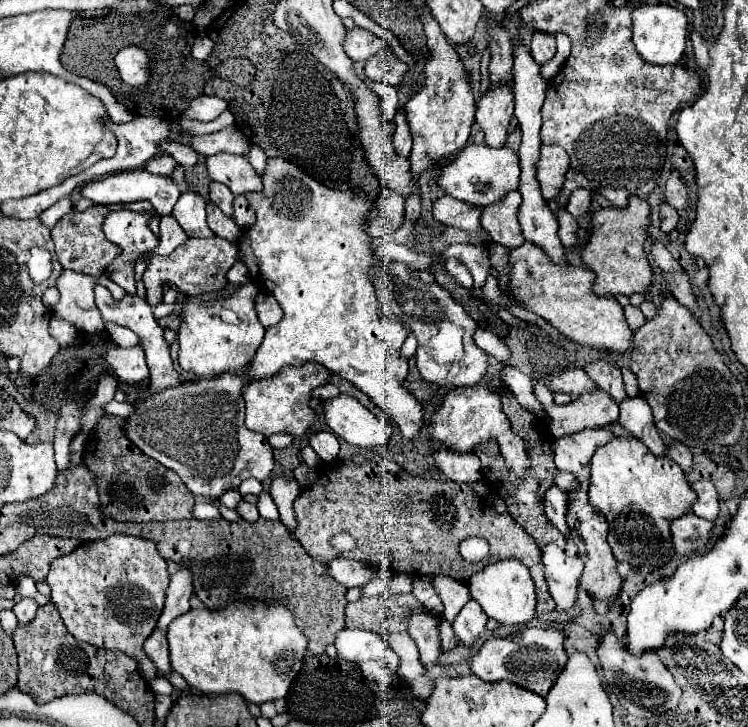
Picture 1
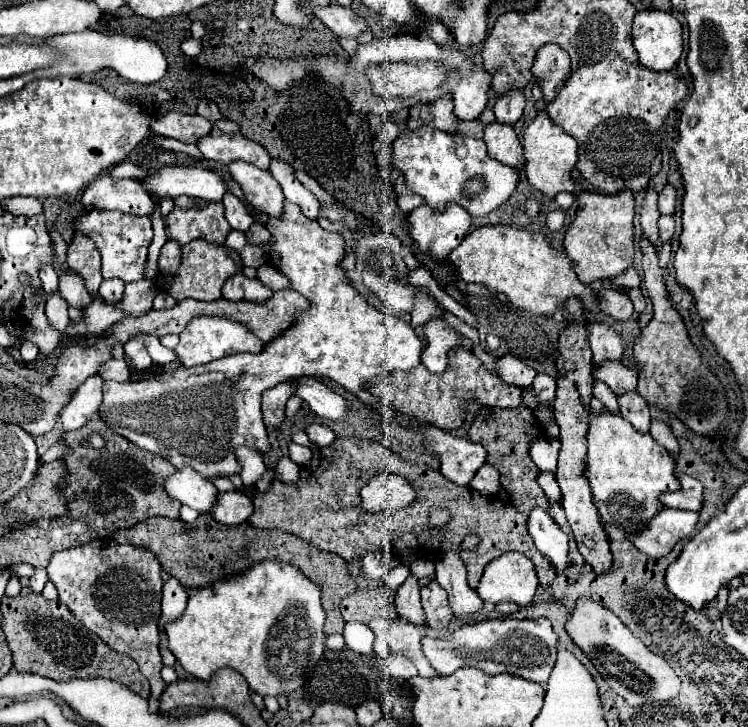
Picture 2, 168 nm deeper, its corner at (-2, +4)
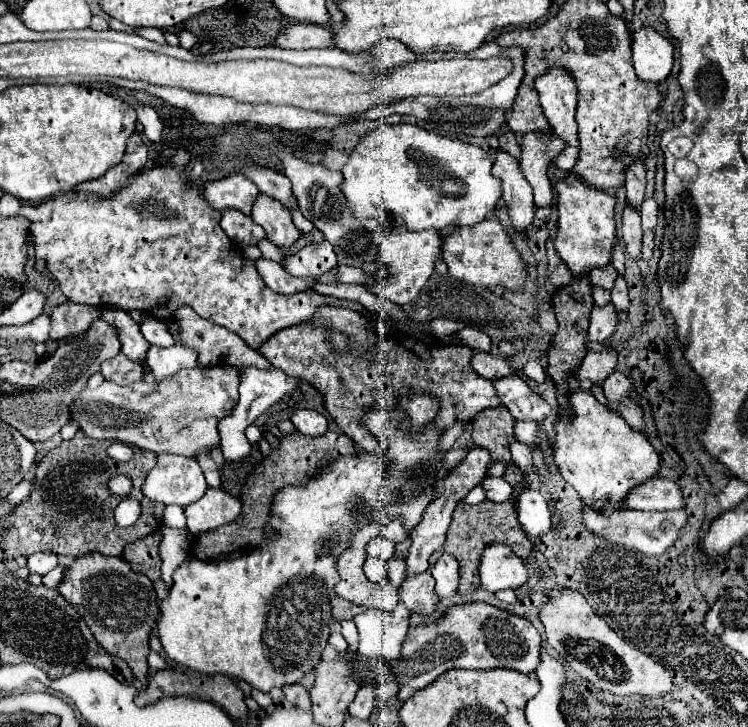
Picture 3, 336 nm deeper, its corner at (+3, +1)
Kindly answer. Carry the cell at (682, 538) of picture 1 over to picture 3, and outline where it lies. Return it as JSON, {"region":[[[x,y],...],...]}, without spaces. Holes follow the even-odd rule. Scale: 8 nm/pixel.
{"region":[[[583,504],[583,526],[595,536],[607,538],[619,546],[627,546],[627,550],[639,550],[643,554],[659,556],[663,554],[679,536],[679,530],[685,526],[687,516],[685,510],[667,510],[667,512],[639,512],[639,510],[615,510],[613,514],[603,514],[595,508]]]}

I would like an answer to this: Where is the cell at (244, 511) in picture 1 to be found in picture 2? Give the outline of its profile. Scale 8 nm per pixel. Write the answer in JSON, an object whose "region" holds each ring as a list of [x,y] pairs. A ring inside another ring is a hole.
{"region":[[[228,491],[228,493],[220,493],[216,511],[210,511],[210,515],[220,521],[220,523],[228,523],[228,525],[236,525],[246,521],[250,515],[254,513],[254,503],[252,499],[242,493],[242,491]]]}

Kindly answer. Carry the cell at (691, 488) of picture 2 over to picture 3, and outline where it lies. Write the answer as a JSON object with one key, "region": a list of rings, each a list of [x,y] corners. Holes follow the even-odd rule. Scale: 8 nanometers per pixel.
{"region":[[[657,476],[629,490],[623,504],[633,510],[675,510],[683,508],[683,496],[673,480]]]}

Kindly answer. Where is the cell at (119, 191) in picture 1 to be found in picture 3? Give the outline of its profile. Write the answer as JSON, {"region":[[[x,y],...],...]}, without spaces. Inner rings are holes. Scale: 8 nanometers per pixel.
{"region":[[[231,174],[217,182],[207,182],[203,186],[203,196],[217,210],[235,208],[243,214],[251,214],[255,198],[259,196],[257,186],[243,174]]]}

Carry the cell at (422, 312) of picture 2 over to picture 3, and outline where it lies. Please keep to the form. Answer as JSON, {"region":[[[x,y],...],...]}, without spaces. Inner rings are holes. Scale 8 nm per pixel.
{"region":[[[397,226],[389,232],[385,244],[379,252],[379,266],[381,270],[375,276],[369,276],[369,282],[365,284],[371,292],[381,296],[387,302],[393,302],[397,306],[407,306],[417,300],[419,290],[431,276],[435,268],[435,260],[439,258],[439,240],[441,236],[435,230],[423,230],[423,232],[409,232],[405,226]]]}

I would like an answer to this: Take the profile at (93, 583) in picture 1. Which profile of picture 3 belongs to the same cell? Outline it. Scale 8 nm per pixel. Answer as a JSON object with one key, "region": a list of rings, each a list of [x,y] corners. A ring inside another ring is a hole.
{"region":[[[87,554],[77,558],[59,586],[59,592],[83,616],[95,640],[109,652],[123,658],[135,678],[147,684],[147,652],[149,634],[159,616],[153,582],[147,576],[135,574],[123,558],[107,558],[103,554]]]}

